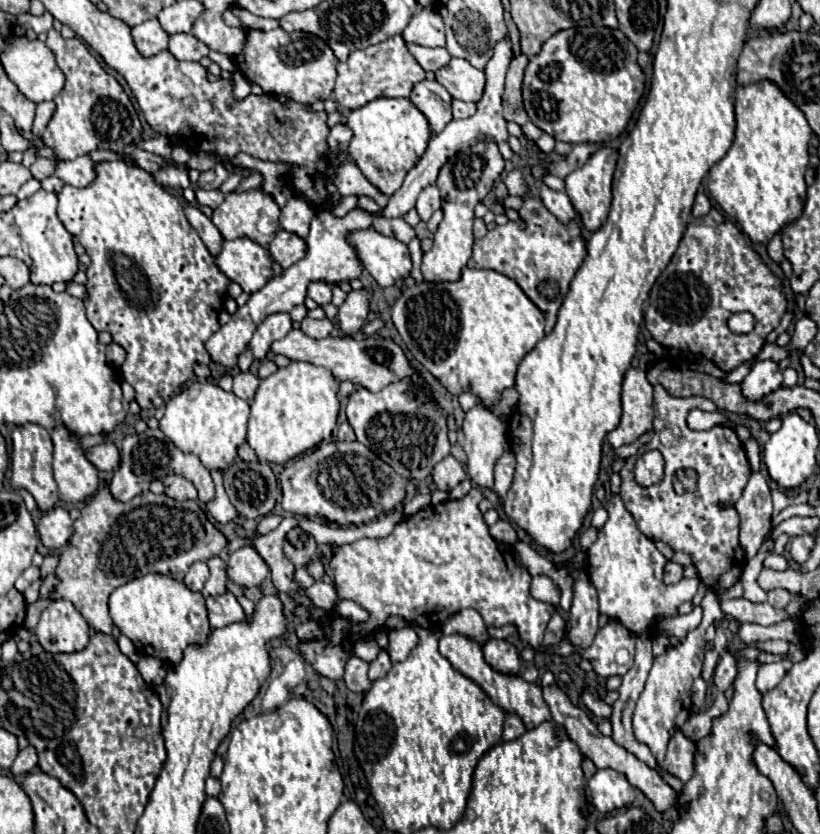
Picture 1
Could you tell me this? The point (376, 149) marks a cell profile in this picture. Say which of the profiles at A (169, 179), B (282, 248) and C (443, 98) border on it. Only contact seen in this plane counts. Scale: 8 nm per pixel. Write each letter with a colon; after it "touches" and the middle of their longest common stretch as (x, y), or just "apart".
A: apart
B: apart
C: touches (421, 113)

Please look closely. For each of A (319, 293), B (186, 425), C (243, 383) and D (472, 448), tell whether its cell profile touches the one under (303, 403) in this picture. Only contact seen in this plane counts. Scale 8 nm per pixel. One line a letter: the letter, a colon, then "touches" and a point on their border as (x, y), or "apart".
A: apart
B: touches (247, 422)
C: touches (255, 391)
D: apart

